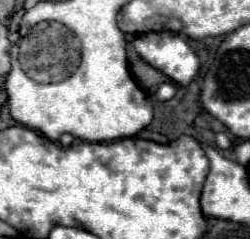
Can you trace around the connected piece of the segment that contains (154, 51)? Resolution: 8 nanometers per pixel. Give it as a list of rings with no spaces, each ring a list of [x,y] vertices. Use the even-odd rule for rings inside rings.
[[[177,32],[139,34],[133,48],[147,64],[163,72],[177,86],[189,86],[199,70],[199,58]]]

